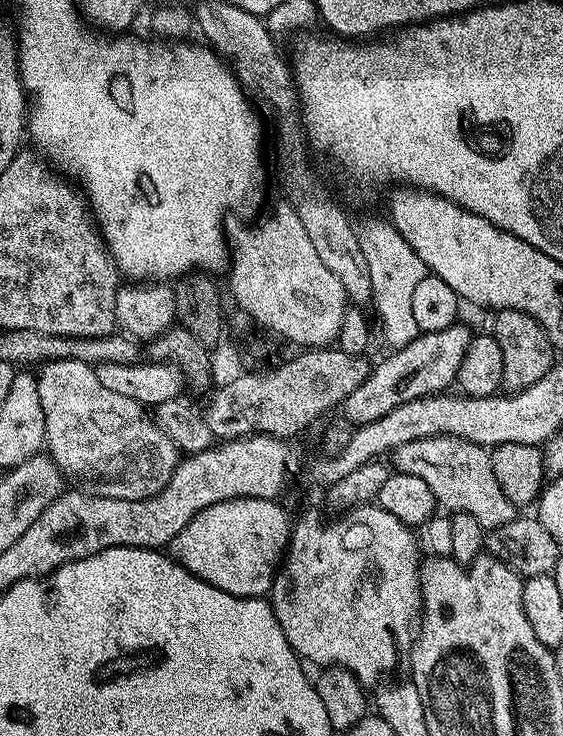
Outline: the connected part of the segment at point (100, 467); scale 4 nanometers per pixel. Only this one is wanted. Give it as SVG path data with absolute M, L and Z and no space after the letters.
M50 361L41 363L38 370L36 385L46 418L46 452L55 461L65 481L72 483L73 480L76 483L73 485L81 492L127 500L150 498L170 482L182 456L174 442L162 434L145 405L134 402L134 398L106 390L106 386L98 382L95 367L86 362Z

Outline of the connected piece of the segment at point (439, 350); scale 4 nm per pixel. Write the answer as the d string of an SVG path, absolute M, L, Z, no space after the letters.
M463 322L451 324L446 330L420 332L413 335L407 344L401 344L380 365L369 371L366 382L354 390L342 405L343 419L352 426L368 424L382 414L390 414L402 402L414 402L424 396L434 396L451 389L456 384L456 375L466 356L474 332Z

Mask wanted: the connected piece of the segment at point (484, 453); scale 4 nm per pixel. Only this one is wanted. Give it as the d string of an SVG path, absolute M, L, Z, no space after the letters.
M457 436L418 438L418 442L406 442L406 446L393 448L390 464L397 472L422 478L441 509L470 514L486 530L500 528L518 515L517 505L502 494L502 486L498 486L498 478L494 478L494 466L490 466L490 452L485 445Z

